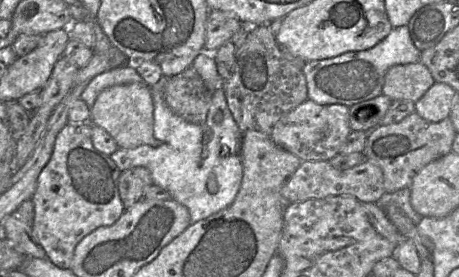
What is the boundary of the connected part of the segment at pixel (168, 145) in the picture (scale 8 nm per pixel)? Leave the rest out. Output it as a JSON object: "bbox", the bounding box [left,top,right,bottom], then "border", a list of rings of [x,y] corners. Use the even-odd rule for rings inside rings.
{"bbox":[110,50,243,224],"border":[[[203,50],[197,55],[191,66],[201,76],[206,87],[212,91],[211,103],[205,123],[189,123],[170,110],[164,100],[164,86],[169,77],[162,76],[156,84],[150,87],[154,107],[153,138],[159,142],[159,145],[144,144],[133,149],[118,148],[110,155],[110,158],[121,172],[134,167],[147,168],[151,173],[153,185],[166,190],[172,200],[175,200],[188,209],[192,224],[208,218],[233,203],[242,182],[243,166],[239,156],[242,132],[228,108],[225,93],[221,87],[221,80],[225,79],[222,79],[218,74],[214,52],[208,53]],[[219,111],[222,112],[223,119],[221,122],[215,122],[214,116]]]}

